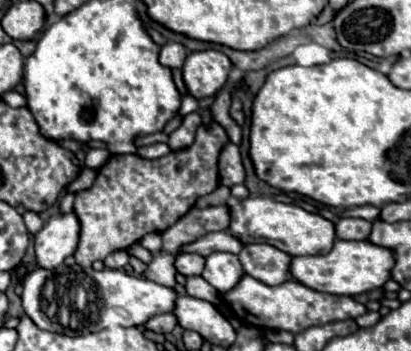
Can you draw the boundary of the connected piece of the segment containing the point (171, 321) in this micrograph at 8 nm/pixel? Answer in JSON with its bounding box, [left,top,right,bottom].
[145,313,177,333]

